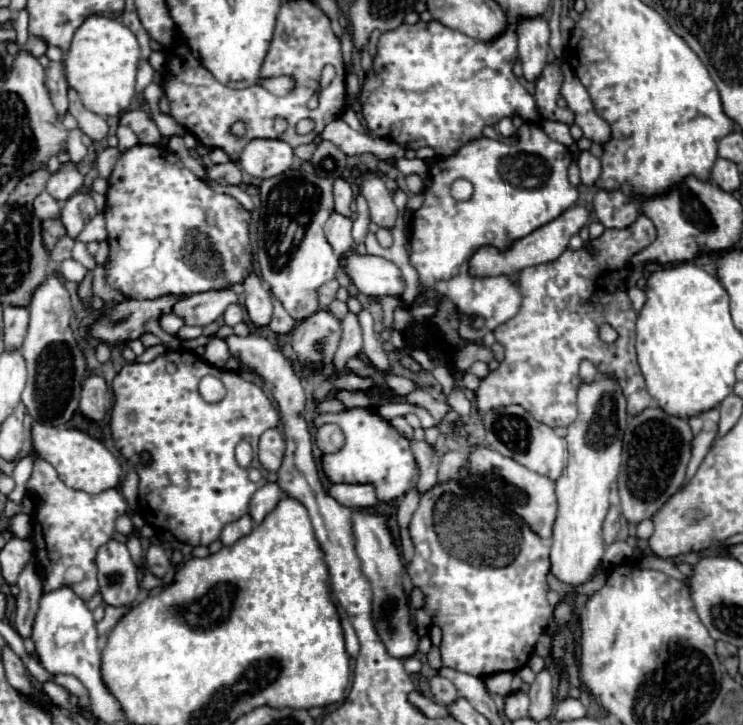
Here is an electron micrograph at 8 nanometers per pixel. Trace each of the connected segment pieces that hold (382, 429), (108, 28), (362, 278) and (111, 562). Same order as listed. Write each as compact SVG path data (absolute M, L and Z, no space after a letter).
M348 410L344 414L320 414L314 424L338 424L346 436L344 446L336 454L324 456L324 472L332 482L372 482L376 486L378 498L388 502L404 496L418 476L416 460L410 452L408 442L376 412L372 410Z
M92 16L76 30L66 56L66 80L82 100L82 104L100 116L120 116L128 110L136 90L136 70L140 62L140 46L136 36L114 18Z
M350 248L344 254L344 272L350 276L354 286L370 298L382 298L386 294L400 296L404 290L398 266L380 256L364 256Z
M110 540L98 550L98 580L104 602L110 606L132 606L138 596L136 568L126 544Z

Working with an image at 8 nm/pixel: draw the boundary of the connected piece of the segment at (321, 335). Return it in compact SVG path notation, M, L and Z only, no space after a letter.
M318 310L296 324L292 332L292 348L304 364L330 364L340 344L340 336L340 320L328 310Z

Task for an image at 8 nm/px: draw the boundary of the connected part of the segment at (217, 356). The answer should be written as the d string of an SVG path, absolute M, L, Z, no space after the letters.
M210 338L210 342L206 344L206 354L204 354L204 360L216 368L222 368L226 364L226 360L230 358L230 350L228 350L228 344L224 338Z

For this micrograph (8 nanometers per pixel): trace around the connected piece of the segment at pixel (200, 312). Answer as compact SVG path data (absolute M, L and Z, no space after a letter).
M220 288L192 294L192 298L186 298L174 306L174 314L188 326L208 326L222 316L230 304L238 304L238 294L232 288Z

